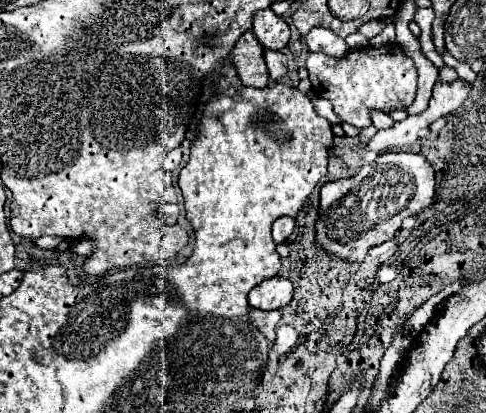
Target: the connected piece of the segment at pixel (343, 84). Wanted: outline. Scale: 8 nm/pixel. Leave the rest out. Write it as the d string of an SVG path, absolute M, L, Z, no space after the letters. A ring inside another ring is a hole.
M386 44L382 48L364 46L350 50L342 58L326 54L310 54L306 60L310 72L312 90L332 102L334 112L352 126L367 128L372 125L370 110L378 108L390 112L394 108L408 108L416 96L416 70L410 58L402 54L398 44Z

